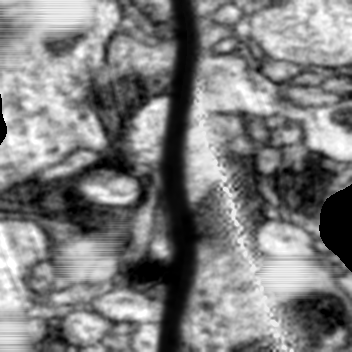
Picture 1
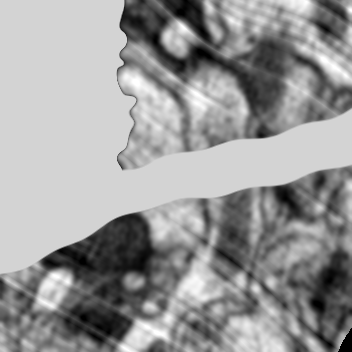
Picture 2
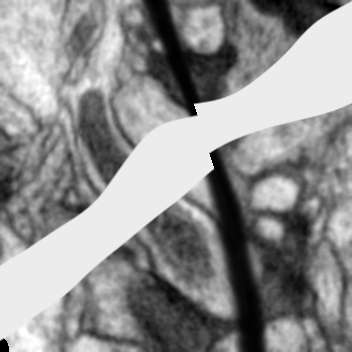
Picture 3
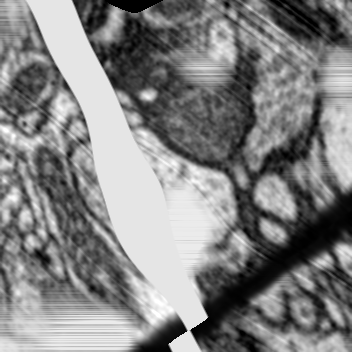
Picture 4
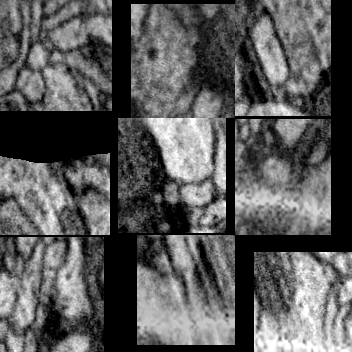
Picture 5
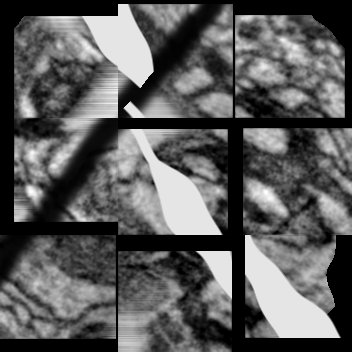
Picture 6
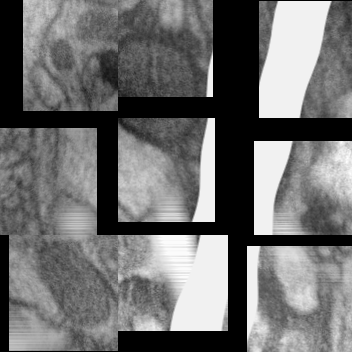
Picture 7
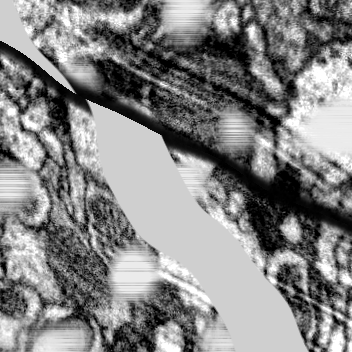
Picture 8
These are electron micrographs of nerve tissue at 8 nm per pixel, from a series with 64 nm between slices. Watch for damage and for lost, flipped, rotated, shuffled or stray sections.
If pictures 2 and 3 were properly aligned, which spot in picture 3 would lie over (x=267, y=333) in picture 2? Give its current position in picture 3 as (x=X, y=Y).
(x=40, y=86)

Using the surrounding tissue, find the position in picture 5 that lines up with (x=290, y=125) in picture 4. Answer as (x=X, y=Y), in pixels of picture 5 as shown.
(x=168, y=12)

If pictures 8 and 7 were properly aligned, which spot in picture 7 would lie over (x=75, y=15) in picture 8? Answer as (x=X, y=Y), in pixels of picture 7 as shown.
(x=82, y=8)

